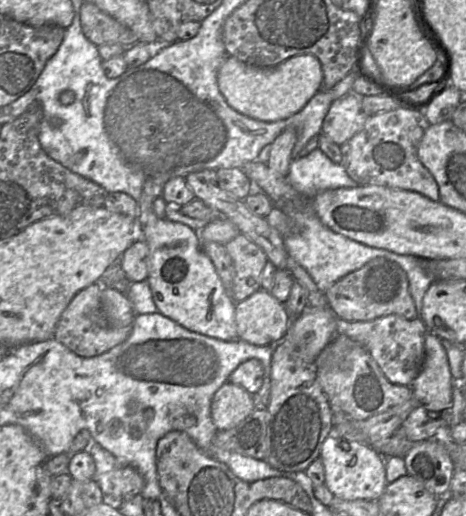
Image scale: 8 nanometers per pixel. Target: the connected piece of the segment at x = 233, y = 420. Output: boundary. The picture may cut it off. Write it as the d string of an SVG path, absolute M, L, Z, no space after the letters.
M230 382L215 392L211 402L211 416L218 430L235 427L255 409L253 395Z

